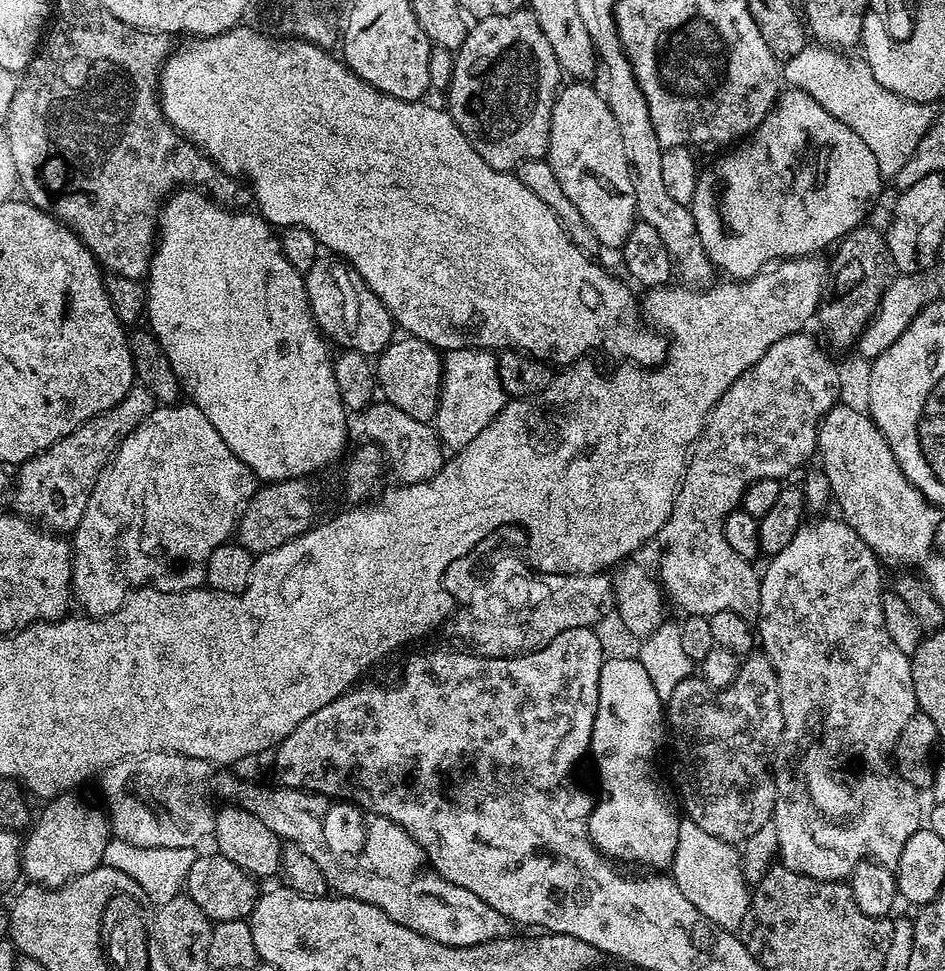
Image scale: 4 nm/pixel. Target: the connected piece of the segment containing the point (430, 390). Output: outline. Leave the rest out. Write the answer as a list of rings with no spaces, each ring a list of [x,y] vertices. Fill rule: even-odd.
[[[405,335],[404,340],[393,339],[375,361],[376,382],[383,399],[406,410],[418,422],[432,422],[439,406],[440,387],[443,384],[444,361],[441,349],[422,342],[416,336]]]

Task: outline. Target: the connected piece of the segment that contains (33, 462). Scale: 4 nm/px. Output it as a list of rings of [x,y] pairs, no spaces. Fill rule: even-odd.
[[[133,386],[129,392],[109,412],[90,418],[78,430],[74,430],[66,438],[54,442],[46,450],[42,450],[34,458],[25,460],[19,465],[14,476],[14,491],[10,504],[19,515],[39,522],[45,529],[57,534],[71,534],[76,531],[78,522],[82,522],[82,514],[86,510],[86,502],[90,502],[90,494],[94,490],[94,482],[98,482],[100,472],[112,459],[120,443],[137,428],[146,417],[158,407],[158,401],[142,386]]]

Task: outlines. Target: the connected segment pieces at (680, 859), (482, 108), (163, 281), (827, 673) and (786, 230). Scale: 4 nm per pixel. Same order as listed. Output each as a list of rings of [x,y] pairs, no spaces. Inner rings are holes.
[[[690,819],[679,826],[678,846],[670,865],[673,880],[699,912],[712,924],[739,931],[751,904],[751,889],[744,874],[741,851],[733,844],[708,834]]]
[[[531,10],[476,20],[455,58],[446,110],[458,130],[466,134],[470,146],[491,168],[503,172],[512,172],[527,160],[545,159],[552,107],[562,73]]]
[[[188,186],[171,193],[160,210],[156,250],[152,254],[146,277],[146,324],[158,338],[162,350],[166,350],[166,358],[170,358],[170,366],[180,379],[180,387],[186,393],[187,399],[195,404],[198,410],[202,410],[206,418],[210,418],[210,426],[214,426],[214,430],[222,434],[226,446],[230,446],[230,450],[234,450],[234,454],[238,454],[238,458],[242,458],[242,462],[250,466],[257,481],[308,478],[313,475],[311,472],[316,472],[319,468],[326,467],[331,460],[338,459],[340,455],[341,459],[345,455],[349,447],[350,413],[340,397],[338,382],[334,382],[334,356],[331,351],[328,353],[329,341],[317,328],[316,319],[312,316],[304,276],[294,266],[290,266],[280,245],[279,235],[263,216],[252,210],[221,208],[211,196]]]
[[[816,518],[811,522],[801,524],[799,530],[794,534],[794,538],[790,538],[790,542],[786,546],[786,550],[782,550],[777,556],[771,557],[767,561],[768,569],[763,569],[760,577],[760,618],[758,621],[758,644],[762,647],[763,655],[768,657],[768,661],[774,666],[774,674],[778,674],[778,690],[782,698],[782,722],[784,729],[780,735],[780,743],[776,746],[774,759],[772,762],[772,771],[776,773],[776,811],[774,813],[774,821],[777,824],[778,830],[778,856],[782,861],[783,867],[794,870],[803,876],[809,876],[815,880],[838,880],[841,882],[847,881],[851,877],[852,872],[857,866],[865,862],[875,862],[878,864],[886,864],[894,866],[898,862],[898,858],[902,854],[902,846],[906,846],[906,842],[910,842],[910,834],[914,834],[922,826],[922,812],[920,816],[920,800],[918,797],[918,789],[910,786],[910,782],[906,782],[897,773],[894,767],[892,751],[898,742],[898,734],[902,734],[902,729],[906,726],[906,721],[917,712],[916,695],[914,694],[914,678],[912,677],[912,661],[909,656],[902,654],[902,650],[898,650],[898,646],[894,646],[893,640],[890,639],[890,634],[886,634],[886,618],[882,618],[882,598],[884,592],[880,588],[880,568],[882,569],[881,561],[876,559],[876,555],[870,550],[870,546],[866,546],[866,542],[862,542],[862,538],[858,538],[858,534],[845,524],[843,519],[835,518],[836,520],[820,520],[824,518]]]
[[[797,88],[781,91],[776,104],[768,111],[764,121],[752,131],[750,139],[747,142],[737,143],[728,151],[732,150],[733,152],[718,157],[705,172],[703,169],[697,175],[694,198],[690,207],[694,226],[698,226],[698,238],[702,238],[702,246],[706,246],[706,254],[710,258],[713,269],[720,271],[721,268],[725,272],[723,274],[725,277],[734,280],[749,280],[750,277],[757,276],[759,272],[779,261],[820,254],[823,248],[831,249],[833,245],[843,240],[848,232],[853,232],[867,221],[864,219],[867,218],[868,211],[875,206],[876,199],[880,196],[882,177],[878,170],[878,158],[874,158],[870,146],[866,146],[866,142],[862,142],[862,138],[858,138],[858,134],[854,134],[854,130],[850,130],[850,126],[838,122],[838,118],[834,118],[834,114],[830,114],[830,110],[818,106],[818,102],[814,102],[814,98],[810,98],[810,94]]]

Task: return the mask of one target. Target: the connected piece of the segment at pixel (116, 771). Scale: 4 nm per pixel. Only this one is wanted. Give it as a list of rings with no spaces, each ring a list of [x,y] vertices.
[[[147,752],[134,758],[126,758],[122,762],[114,762],[98,776],[100,792],[104,795],[102,804],[108,813],[108,823],[112,826],[113,837],[130,842],[134,846],[195,849],[196,844],[207,837],[209,839],[215,833],[218,808],[217,805],[214,806],[214,796],[224,800],[222,802],[242,807],[248,813],[261,818],[262,822],[270,830],[274,830],[280,839],[296,844],[306,854],[310,854],[310,858],[314,858],[314,862],[318,862],[328,887],[333,893],[378,906],[383,913],[393,918],[394,922],[421,932],[423,936],[434,942],[442,942],[446,946],[474,946],[482,942],[497,940],[500,936],[513,935],[512,921],[507,920],[498,910],[494,910],[494,906],[484,906],[482,898],[478,898],[478,894],[474,894],[462,886],[454,886],[454,882],[448,880],[445,881],[445,884],[439,885],[439,890],[434,889],[434,884],[438,882],[435,873],[428,872],[413,881],[403,882],[376,874],[371,863],[363,854],[336,854],[330,850],[326,844],[323,828],[324,811],[328,806],[325,797],[309,793],[304,789],[279,786],[261,787],[248,780],[242,780],[230,772],[232,771],[217,768],[208,760],[190,758],[186,754],[177,752]]]

